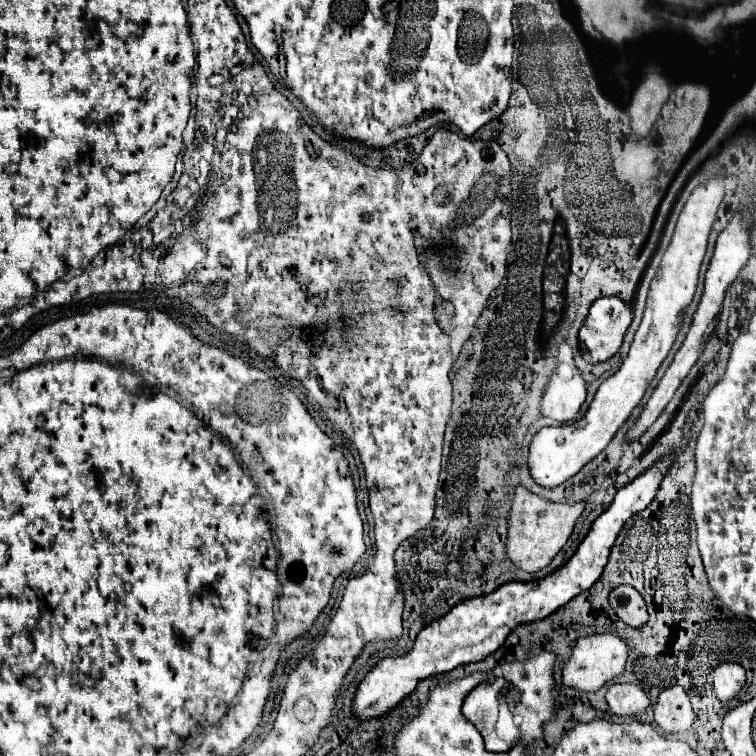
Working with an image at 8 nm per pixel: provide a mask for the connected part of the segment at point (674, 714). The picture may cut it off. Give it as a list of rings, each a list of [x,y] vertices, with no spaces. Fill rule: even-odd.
[[[670,686],[660,692],[654,708],[656,724],[666,732],[686,732],[696,720],[696,714],[690,704],[690,696],[682,686]]]

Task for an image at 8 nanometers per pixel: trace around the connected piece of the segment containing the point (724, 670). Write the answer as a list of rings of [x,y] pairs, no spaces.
[[[724,662],[714,670],[714,692],[718,700],[732,700],[746,684],[744,668],[736,662]]]

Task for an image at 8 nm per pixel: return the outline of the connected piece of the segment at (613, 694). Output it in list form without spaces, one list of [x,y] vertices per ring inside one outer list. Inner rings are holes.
[[[612,684],[606,692],[606,702],[614,714],[630,716],[646,710],[650,706],[650,696],[634,684]]]

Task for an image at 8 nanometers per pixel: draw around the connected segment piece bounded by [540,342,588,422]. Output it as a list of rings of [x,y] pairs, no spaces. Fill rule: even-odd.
[[[568,342],[560,344],[558,366],[546,386],[542,398],[542,414],[558,422],[570,422],[580,414],[580,408],[586,400],[586,380],[574,364],[574,352]]]

